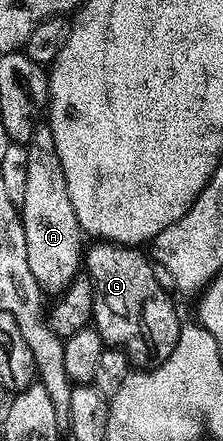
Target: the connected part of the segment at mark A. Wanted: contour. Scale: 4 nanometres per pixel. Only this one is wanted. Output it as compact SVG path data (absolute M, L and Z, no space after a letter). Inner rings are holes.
M37 126L27 148L26 186L20 200L27 261L40 287L48 293L59 293L73 282L81 270L84 234L70 203L65 174L62 173L61 159L57 155L51 127Z

